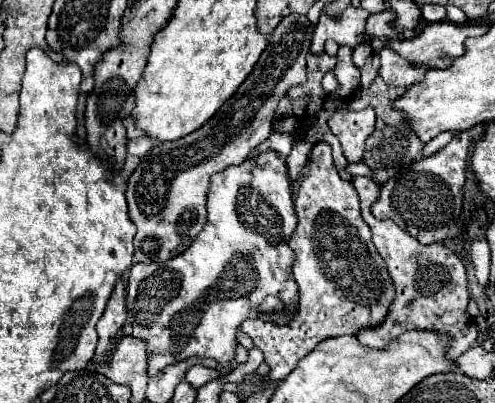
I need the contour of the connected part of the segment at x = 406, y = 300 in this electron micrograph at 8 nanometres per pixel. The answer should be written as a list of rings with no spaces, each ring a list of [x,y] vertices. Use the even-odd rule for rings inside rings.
[[[353,177],[353,187],[359,193],[361,213],[373,233],[373,243],[381,257],[387,263],[389,275],[393,277],[397,297],[393,301],[393,309],[389,309],[389,317],[377,329],[363,329],[357,339],[363,345],[387,345],[391,339],[397,339],[401,333],[409,329],[425,329],[435,331],[441,335],[449,335],[451,343],[447,345],[449,361],[457,359],[465,353],[479,337],[475,319],[467,313],[469,291],[467,291],[467,277],[461,259],[447,249],[443,243],[421,245],[409,233],[401,231],[395,221],[377,221],[371,215],[371,203],[379,199],[379,185],[371,177]]]

